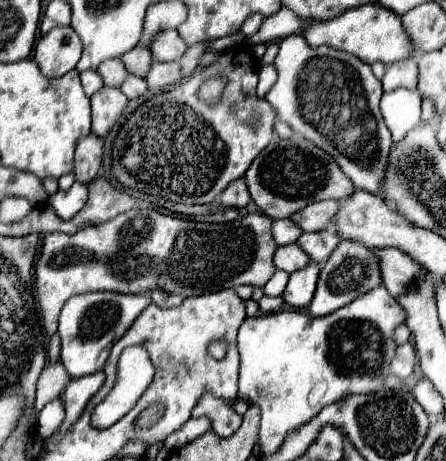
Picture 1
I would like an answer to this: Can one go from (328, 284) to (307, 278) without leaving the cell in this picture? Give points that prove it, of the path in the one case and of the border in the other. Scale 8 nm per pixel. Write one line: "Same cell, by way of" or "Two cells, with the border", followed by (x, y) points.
Two cells, with the border (307, 310), (308, 306), (311, 304), (311, 299), (313, 299), (313, 295), (316, 291), (317, 281), (319, 280), (322, 264)

